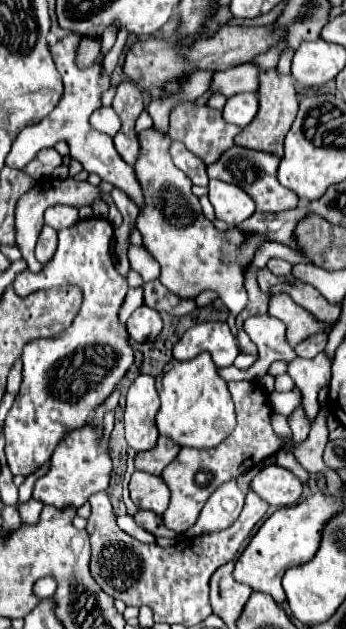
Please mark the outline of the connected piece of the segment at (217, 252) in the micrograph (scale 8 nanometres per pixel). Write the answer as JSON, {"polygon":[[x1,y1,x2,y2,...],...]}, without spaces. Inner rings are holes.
{"polygon":[[154,127,142,131,140,157,134,165,136,179,142,187,144,207,138,213,136,229,142,235,144,247,154,255,162,267,160,283,180,297,194,299,200,291,214,291,238,315,246,307,246,289,242,283,244,267,252,261,256,247,266,241,264,237,242,235,240,231,218,233,218,229,202,217,198,197,192,193,192,181,170,159,170,137],[220,235,220,237,218,237]]}

